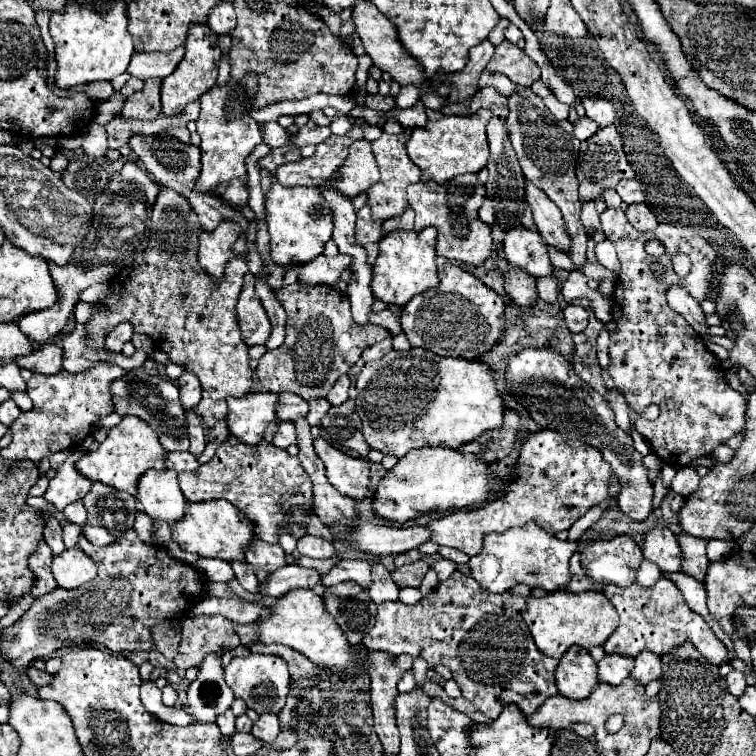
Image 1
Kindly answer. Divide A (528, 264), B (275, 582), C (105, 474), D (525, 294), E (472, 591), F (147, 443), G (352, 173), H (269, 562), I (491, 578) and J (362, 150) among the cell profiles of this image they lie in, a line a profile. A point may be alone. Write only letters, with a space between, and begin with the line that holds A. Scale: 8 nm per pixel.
A
B
C F
D
E
G J
H
I

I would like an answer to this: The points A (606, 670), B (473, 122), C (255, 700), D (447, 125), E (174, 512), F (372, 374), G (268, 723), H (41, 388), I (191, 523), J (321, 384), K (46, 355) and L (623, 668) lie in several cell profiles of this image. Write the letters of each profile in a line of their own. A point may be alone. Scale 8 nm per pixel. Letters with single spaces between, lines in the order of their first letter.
A L
B D
C
E
F
G
H
I
J
K

